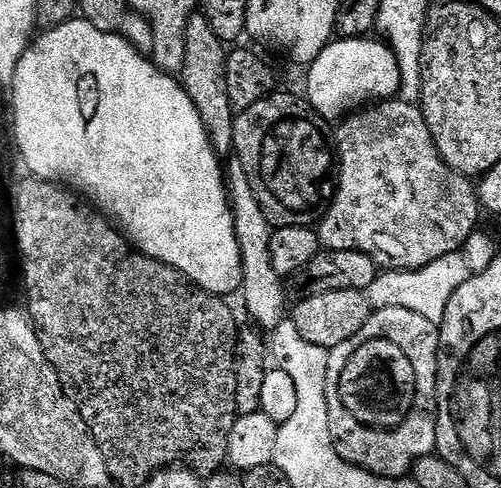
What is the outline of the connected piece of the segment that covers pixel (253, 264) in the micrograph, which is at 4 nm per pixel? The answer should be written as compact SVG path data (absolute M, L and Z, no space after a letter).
M231 159L225 165L225 180L227 183L227 196L231 198L231 214L235 220L237 243L241 247L243 260L243 283L241 298L247 313L252 317L254 324L263 331L273 331L285 319L289 309L289 298L285 288L284 278L273 271L273 263L269 259L269 243L273 226L261 211L261 203L257 203L257 195L253 195L249 175L245 175L245 167L241 167L238 159Z

